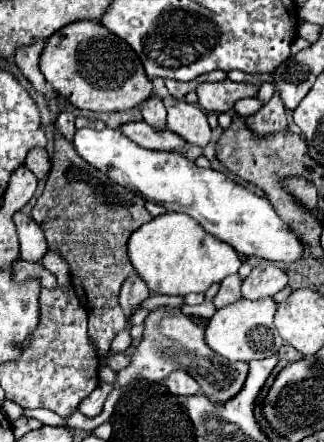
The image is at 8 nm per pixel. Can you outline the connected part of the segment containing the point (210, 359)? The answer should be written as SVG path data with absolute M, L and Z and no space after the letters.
M162 306L162 308L148 312L148 316L144 320L142 342L130 354L130 364L116 374L114 382L100 380L96 390L92 390L92 394L80 402L78 410L86 416L98 416L102 412L102 406L104 406L108 394L116 386L120 386L120 392L126 392L140 380L160 382L172 370L188 372L200 384L204 394L210 394L210 398L216 398L216 400L226 400L226 398L232 398L232 394L236 394L236 390L240 390L240 386L244 386L244 378L248 374L248 364L228 362L226 358L220 358L216 352L208 350L208 344L204 342L204 330L198 324L194 324L194 320L190 316L186 316L180 308Z

